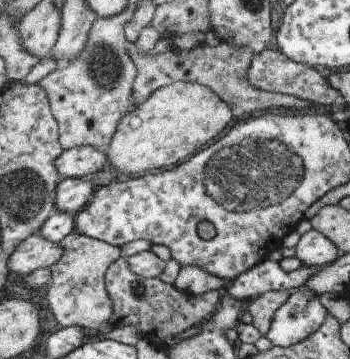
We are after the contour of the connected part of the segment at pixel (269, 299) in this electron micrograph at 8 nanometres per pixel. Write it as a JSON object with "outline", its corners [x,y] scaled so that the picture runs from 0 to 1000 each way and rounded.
{"outline":[[[829,808],[760,811],[711,836],[694,855],[720,883],[717,905],[737,919],[746,936],[766,925],[780,875],[817,841]]]}

